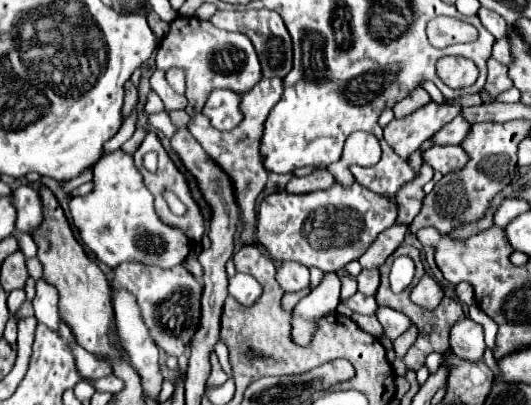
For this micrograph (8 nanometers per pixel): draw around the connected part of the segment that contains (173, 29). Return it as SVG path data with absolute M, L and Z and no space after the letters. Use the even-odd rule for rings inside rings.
M177 16L171 22L169 32L163 36L157 48L157 68L159 70L179 68L185 72L187 80L185 96L189 100L189 106L185 110L189 114L201 112L205 96L215 88L227 88L235 94L243 94L261 80L261 66L251 40L239 32L219 30L211 22L201 20L197 16L191 18Z

